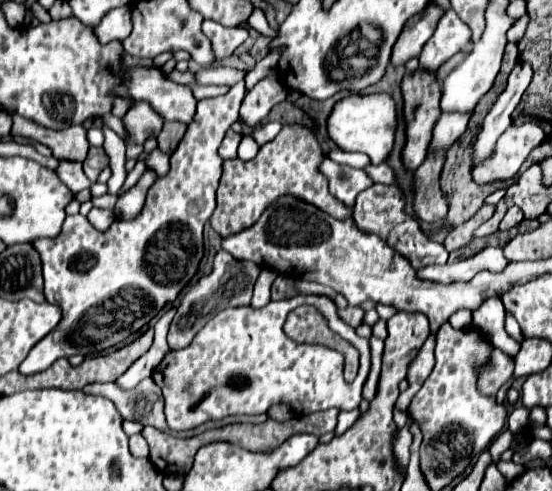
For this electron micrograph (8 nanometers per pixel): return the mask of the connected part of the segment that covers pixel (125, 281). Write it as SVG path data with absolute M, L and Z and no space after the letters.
M240 81L240 83L236 83L236 85L234 85L226 95L222 95L222 97L198 101L196 115L194 115L192 123L188 125L188 131L186 131L186 135L182 137L178 149L176 149L176 151L172 153L172 157L170 157L170 173L168 173L166 177L162 177L162 183L158 181L158 183L154 183L154 185L150 187L148 197L146 197L146 203L144 203L144 209L140 211L138 217L134 217L134 219L130 219L130 221L116 219L116 221L108 227L108 231L98 231L98 229L94 229L94 227L90 225L90 221L88 221L86 217L74 215L74 217L68 217L68 219L64 221L62 231L60 231L58 237L54 237L54 239L38 239L36 243L32 243L34 247L38 247L38 253L40 253L42 265L44 265L44 295L46 295L46 301L48 301L48 303L54 303L54 305L58 305L58 307L62 309L62 321L60 321L60 323L56 325L56 329L50 331L38 345L34 345L34 349L32 349L32 351L28 353L28 357L22 361L22 365L20 365L20 373L22 373L22 375L34 375L34 373L38 373L38 371L44 371L44 369L48 369L48 367L50 367L56 359L60 359L60 357L70 357L70 355L76 355L76 353L80 353L80 355L90 355L90 353L100 353L100 351L104 351L104 349L110 349L110 347L122 343L130 333L136 333L138 329L142 329L144 325L148 325L148 323L158 315L158 311L160 311L166 303L176 301L178 293L180 293L180 291L184 289L184 285L194 277L194 273L196 273L196 269L198 269L198 263L200 263L200 259L202 259L202 225L210 219L210 215L212 215L214 209L216 209L216 189L218 189L218 179L220 179L220 175L222 175L222 159L220 159L220 155L218 155L218 145L220 145L224 133L230 129L230 125L238 119L238 109L240 109L240 103L242 103L244 95L246 95L246 91L244 91L244 81Z

